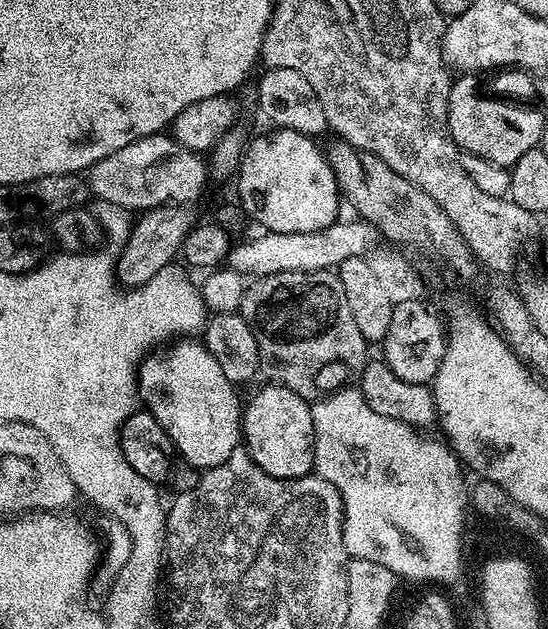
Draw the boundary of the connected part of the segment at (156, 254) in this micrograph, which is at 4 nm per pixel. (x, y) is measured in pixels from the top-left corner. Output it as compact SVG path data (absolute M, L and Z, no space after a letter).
M165 205L152 207L133 222L132 233L119 248L116 260L116 277L125 288L141 287L154 278L162 268L169 266L172 259L181 254L186 237L192 231L194 220L187 206Z

